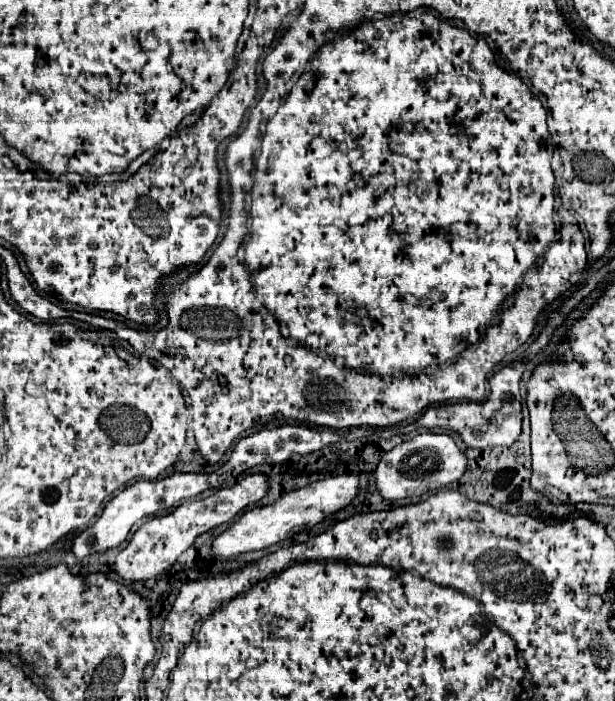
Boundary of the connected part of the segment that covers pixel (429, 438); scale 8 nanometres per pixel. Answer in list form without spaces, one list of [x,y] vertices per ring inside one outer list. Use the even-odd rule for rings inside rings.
[[[420,433],[414,439],[404,441],[382,455],[374,471],[374,485],[376,491],[388,501],[412,499],[422,497],[424,493],[440,489],[444,485],[450,485],[452,481],[458,481],[464,471],[466,457],[452,437],[444,433]]]

